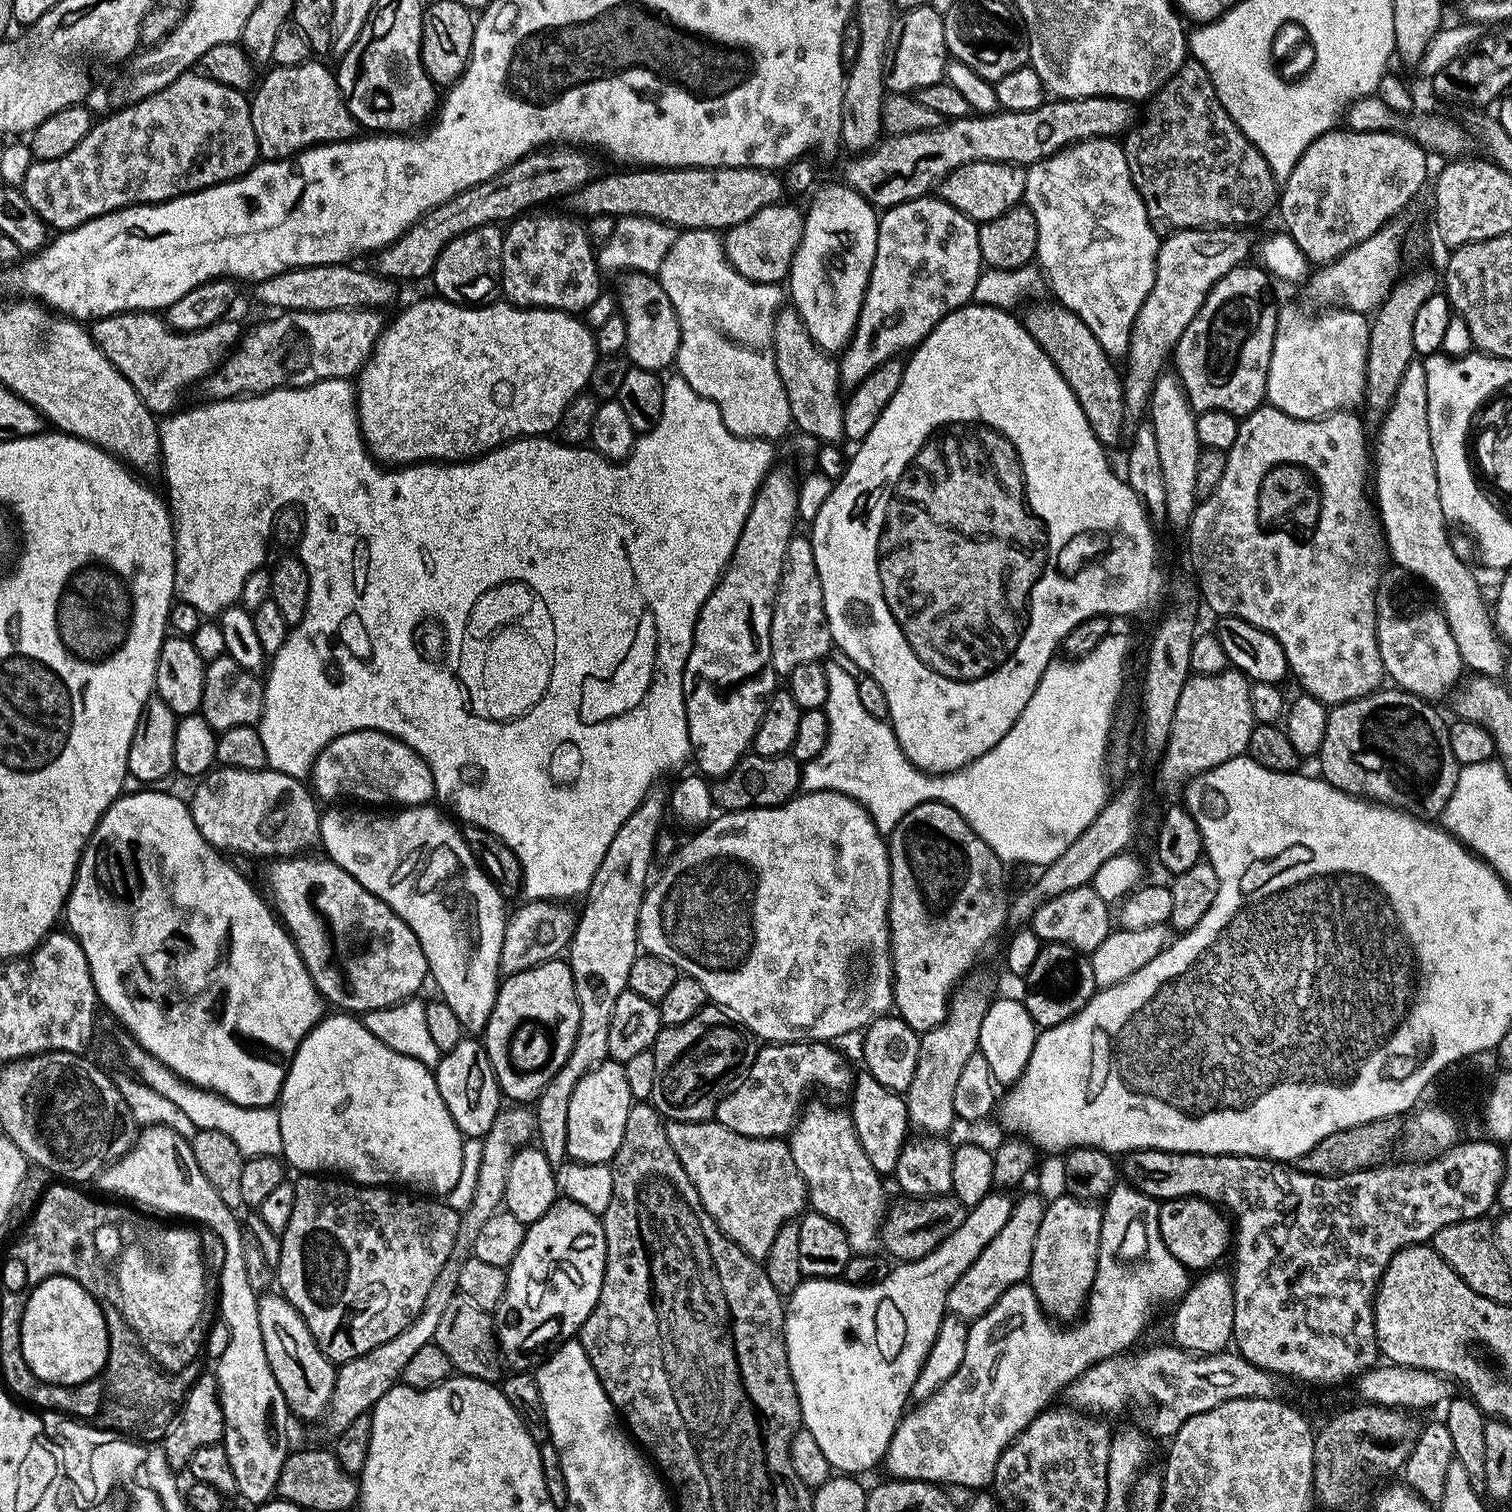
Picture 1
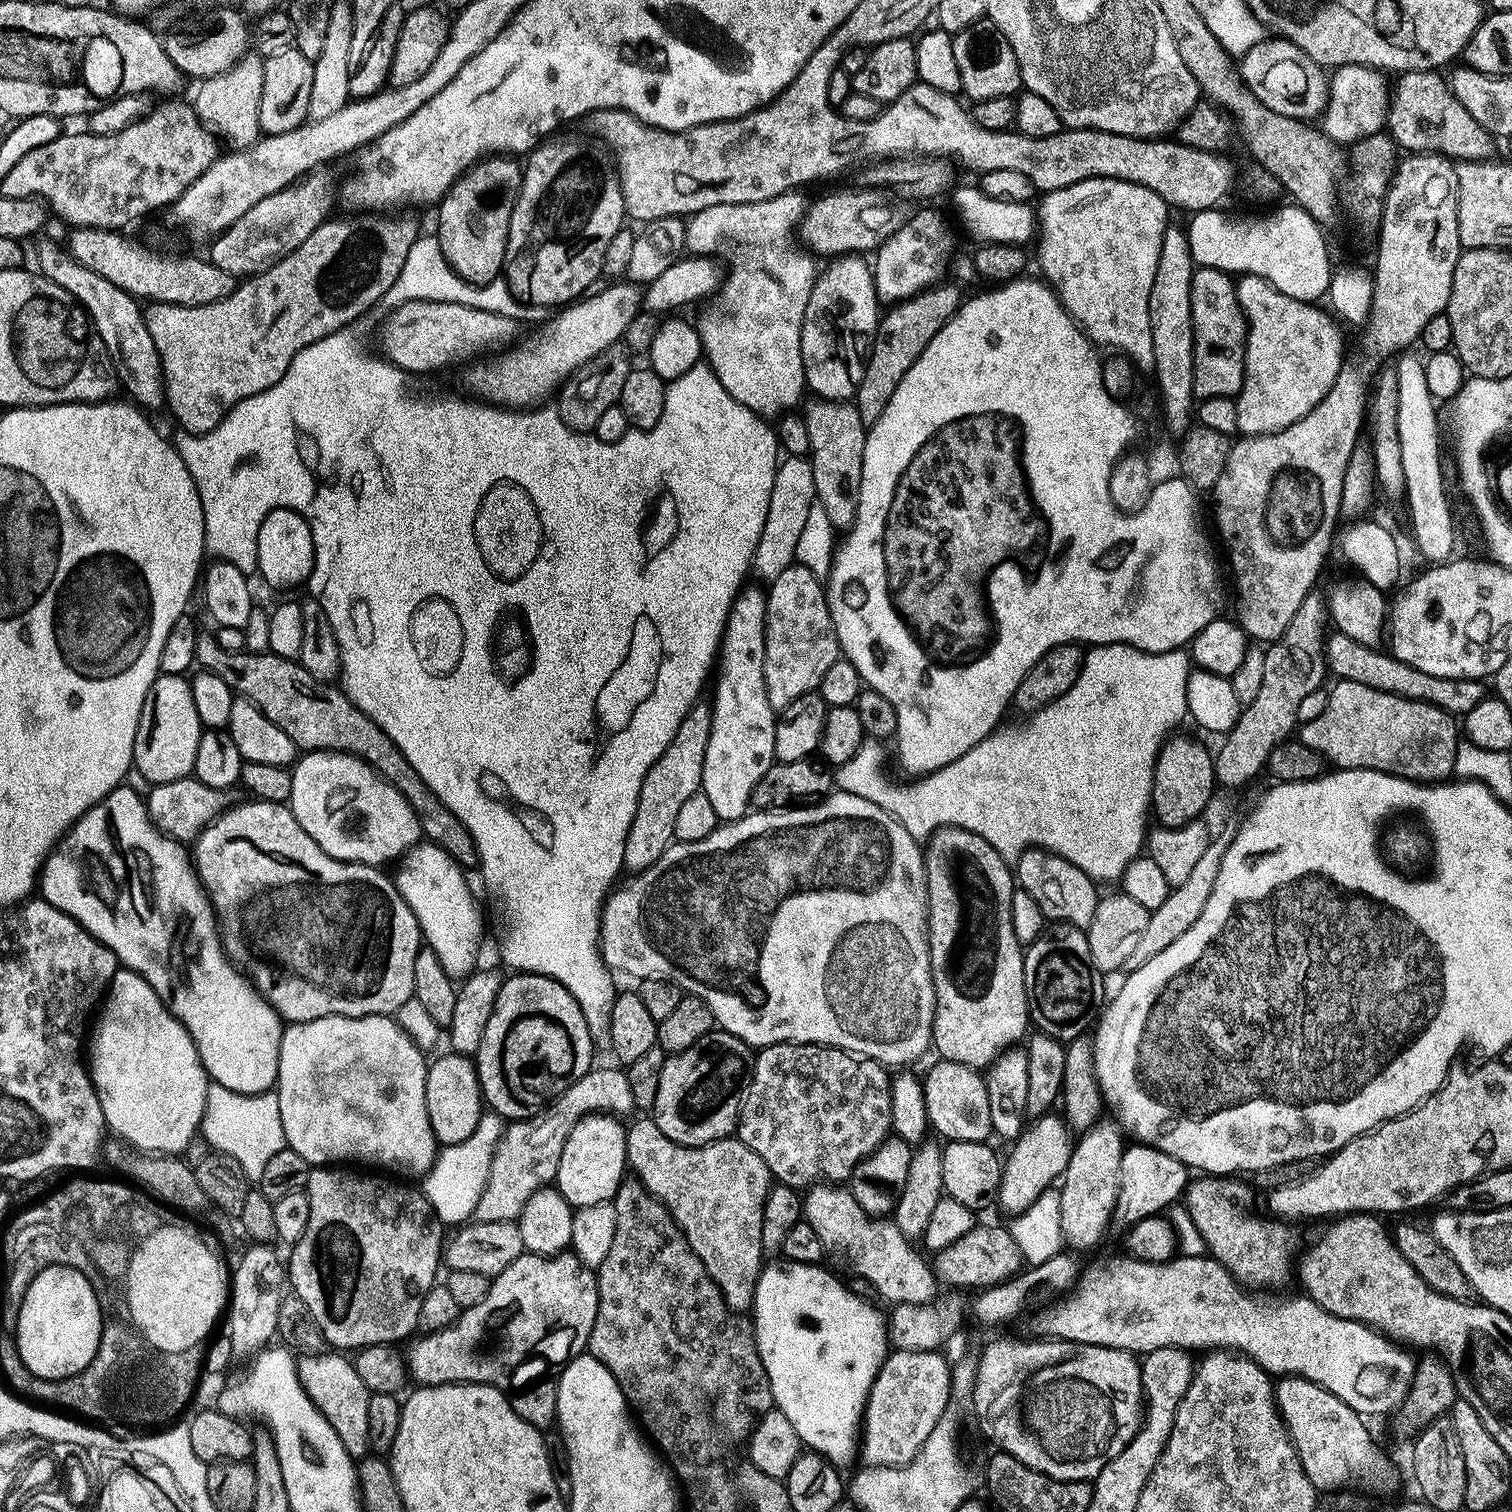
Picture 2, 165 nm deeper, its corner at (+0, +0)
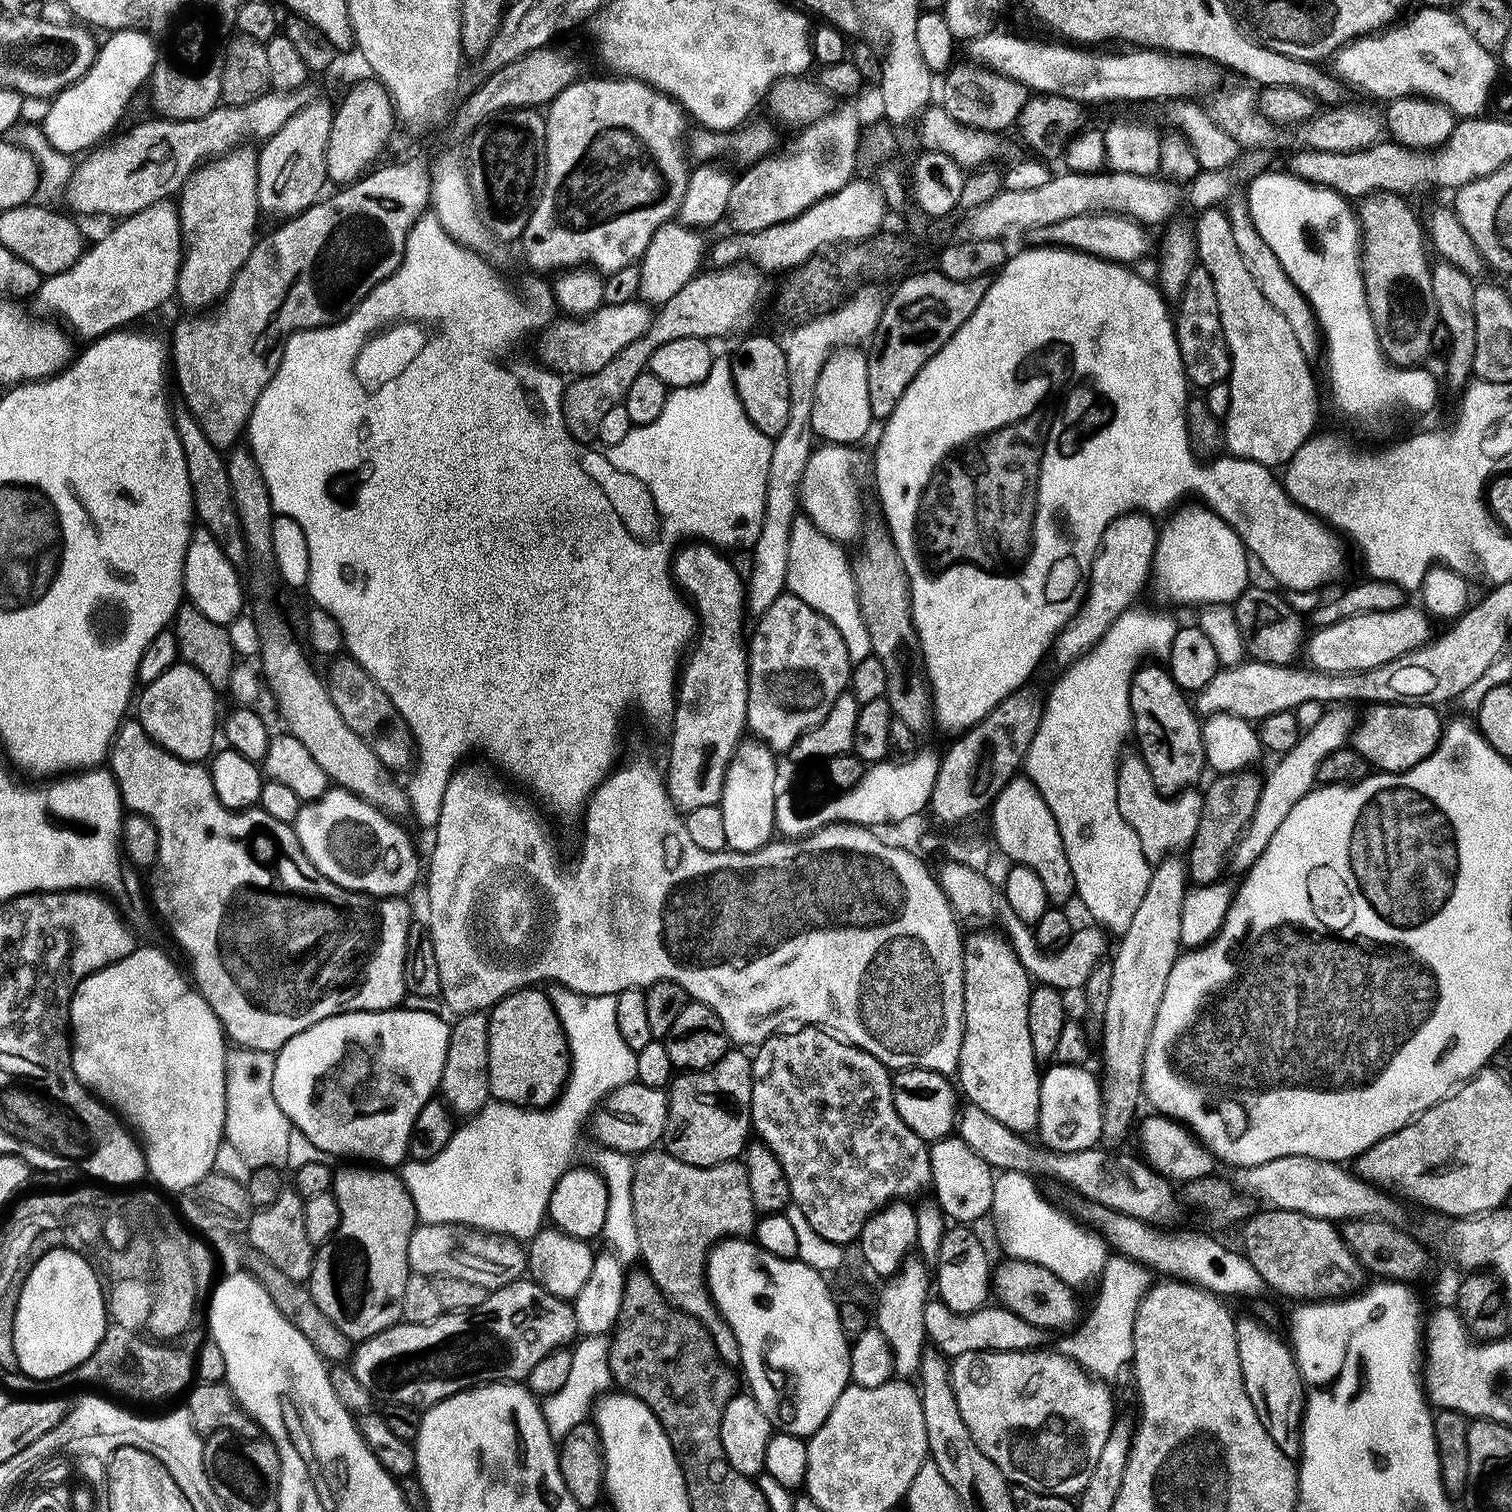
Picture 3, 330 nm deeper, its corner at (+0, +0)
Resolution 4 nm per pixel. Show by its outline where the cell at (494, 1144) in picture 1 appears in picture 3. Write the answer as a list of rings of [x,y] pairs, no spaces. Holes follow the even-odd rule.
[[[621,1082],[600,1101],[590,1117],[590,1132],[605,1149],[639,1154],[655,1149],[665,1139],[668,1126],[668,1093],[639,1082]]]

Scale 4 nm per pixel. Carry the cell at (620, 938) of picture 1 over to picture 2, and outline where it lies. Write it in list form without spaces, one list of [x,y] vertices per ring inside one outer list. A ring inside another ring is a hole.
[[[698,702],[682,718],[682,726],[678,726],[678,734],[670,738],[670,746],[650,766],[646,778],[642,782],[642,790],[638,798],[638,810],[634,814],[634,822],[630,822],[630,834],[626,834],[626,850],[624,851],[624,868],[632,874],[645,872],[652,868],[658,858],[676,840],[675,823],[681,807],[690,797],[701,791],[702,766],[706,758],[706,742],[710,742],[710,726],[712,725],[712,709],[707,703]]]

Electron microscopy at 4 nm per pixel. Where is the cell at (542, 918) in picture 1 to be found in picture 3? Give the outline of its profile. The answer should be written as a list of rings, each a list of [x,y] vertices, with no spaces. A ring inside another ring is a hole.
[[[466,1012],[457,1020],[460,1021],[451,1025],[452,1033],[448,1039],[446,1062],[442,1070],[439,1091],[444,1092],[442,1100],[449,1112],[457,1117],[461,1116],[460,1118],[467,1118],[477,1112],[483,1104],[487,1104],[490,1099],[488,1090],[488,1016],[484,1012]]]

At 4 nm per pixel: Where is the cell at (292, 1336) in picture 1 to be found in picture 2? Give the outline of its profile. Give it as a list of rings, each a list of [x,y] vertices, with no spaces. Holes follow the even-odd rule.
[[[325,1350],[319,1355],[301,1355],[296,1362],[296,1373],[314,1406],[334,1426],[334,1434],[342,1438],[342,1446],[354,1458],[367,1457],[370,1452],[369,1408],[370,1393],[366,1382],[358,1378],[358,1370],[344,1354]]]

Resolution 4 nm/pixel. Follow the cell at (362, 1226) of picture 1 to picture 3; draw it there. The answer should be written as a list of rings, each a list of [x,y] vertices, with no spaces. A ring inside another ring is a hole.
[[[360,1166],[344,1168],[332,1177],[332,1196],[338,1202],[340,1221],[336,1235],[315,1249],[316,1257],[306,1287],[314,1302],[318,1302],[322,1314],[342,1330],[353,1342],[368,1340],[382,1330],[392,1328],[401,1319],[402,1294],[410,1275],[408,1247],[410,1234],[416,1228],[416,1207],[410,1198],[410,1190],[404,1185],[403,1175],[384,1166]]]

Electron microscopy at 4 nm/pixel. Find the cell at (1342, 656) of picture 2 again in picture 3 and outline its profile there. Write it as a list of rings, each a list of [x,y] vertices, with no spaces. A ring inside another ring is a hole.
[[[1249,586],[1235,600],[1236,621],[1244,635],[1244,647],[1253,661],[1261,664],[1291,665],[1296,655],[1301,655],[1306,644],[1305,617],[1276,592],[1268,588]]]

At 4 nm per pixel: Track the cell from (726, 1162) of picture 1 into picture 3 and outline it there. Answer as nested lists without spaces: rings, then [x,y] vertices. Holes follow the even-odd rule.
[[[649,1150],[635,1157],[632,1169],[634,1226],[638,1226],[640,1260],[660,1292],[676,1308],[690,1314],[712,1335],[718,1354],[727,1364],[740,1364],[740,1347],[724,1316],[716,1308],[708,1292],[706,1261],[710,1249],[729,1238],[748,1238],[753,1235],[758,1213],[750,1198],[750,1178],[740,1160],[722,1162],[718,1166],[690,1166],[674,1158],[666,1150]]]

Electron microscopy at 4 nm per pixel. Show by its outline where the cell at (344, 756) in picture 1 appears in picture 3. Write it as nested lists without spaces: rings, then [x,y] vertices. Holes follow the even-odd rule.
[[[339,786],[329,787],[328,791],[317,800],[309,800],[301,807],[294,825],[296,837],[310,862],[330,882],[342,886],[351,892],[362,892],[365,896],[403,897],[422,876],[422,860],[416,857],[416,848],[410,837],[404,833],[403,823],[380,811],[360,796],[346,791]]]

